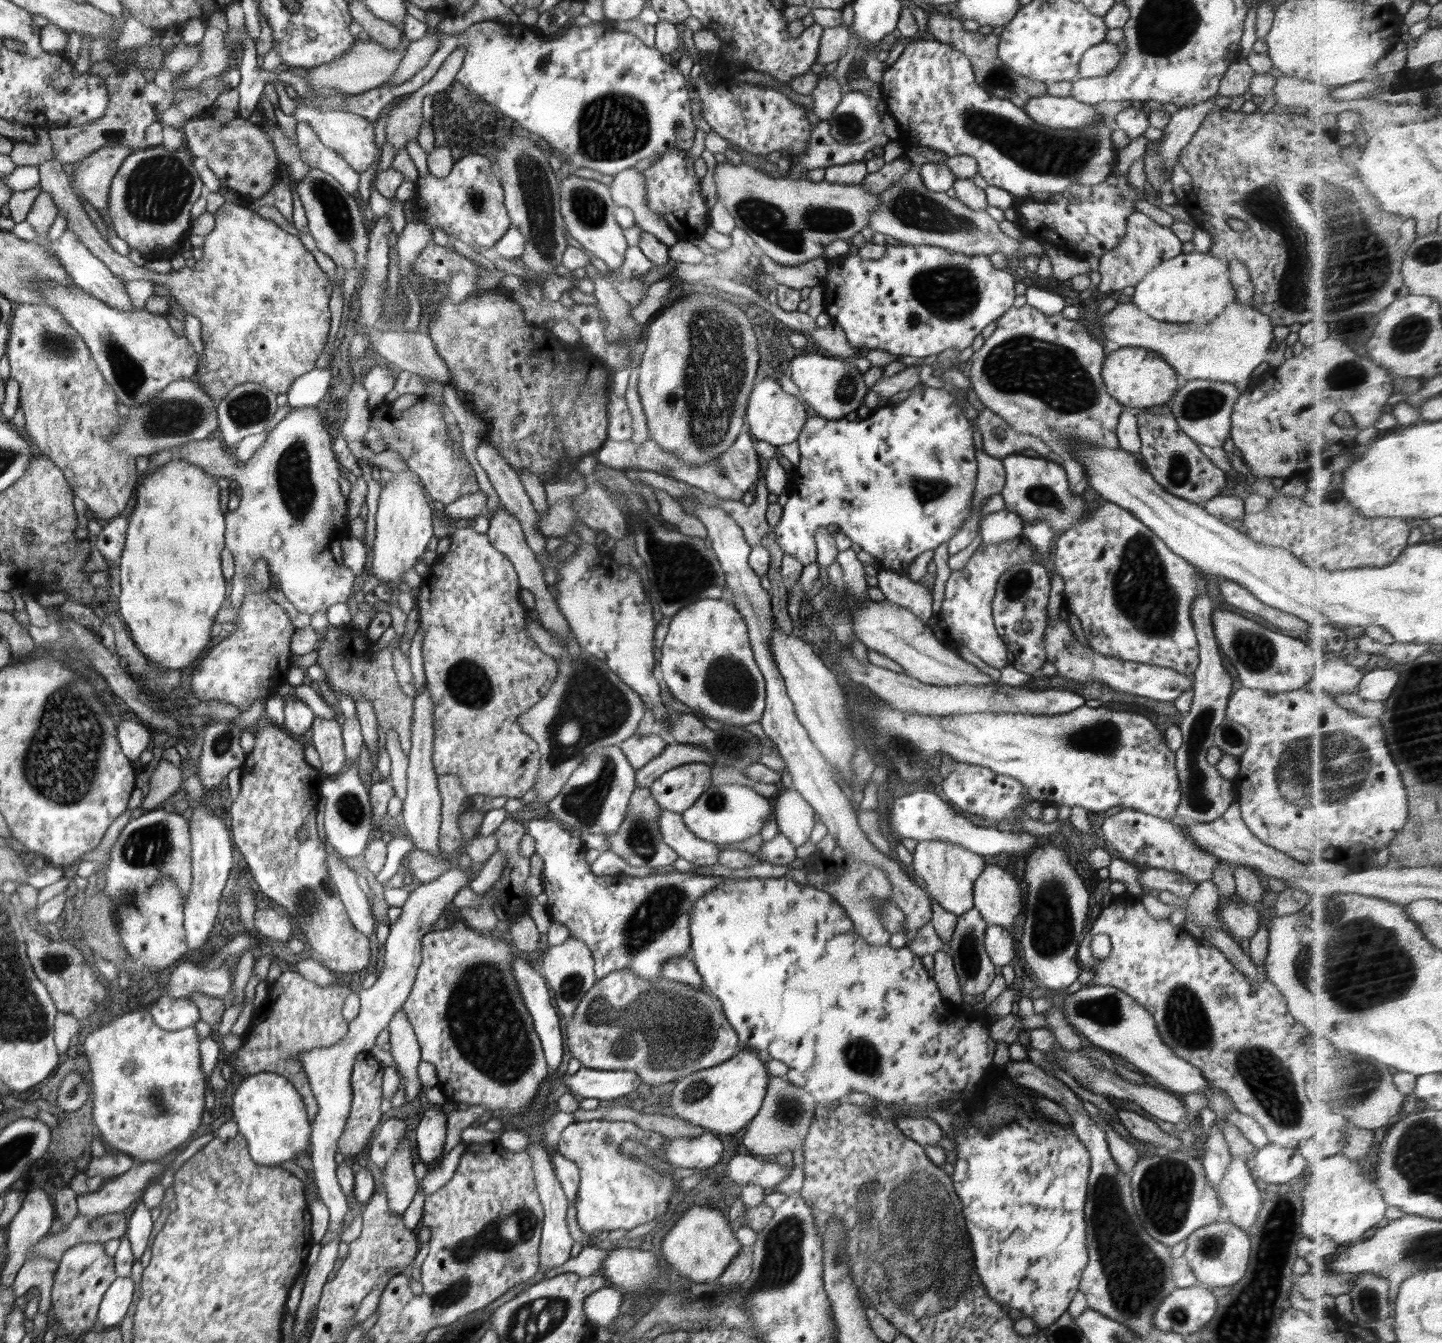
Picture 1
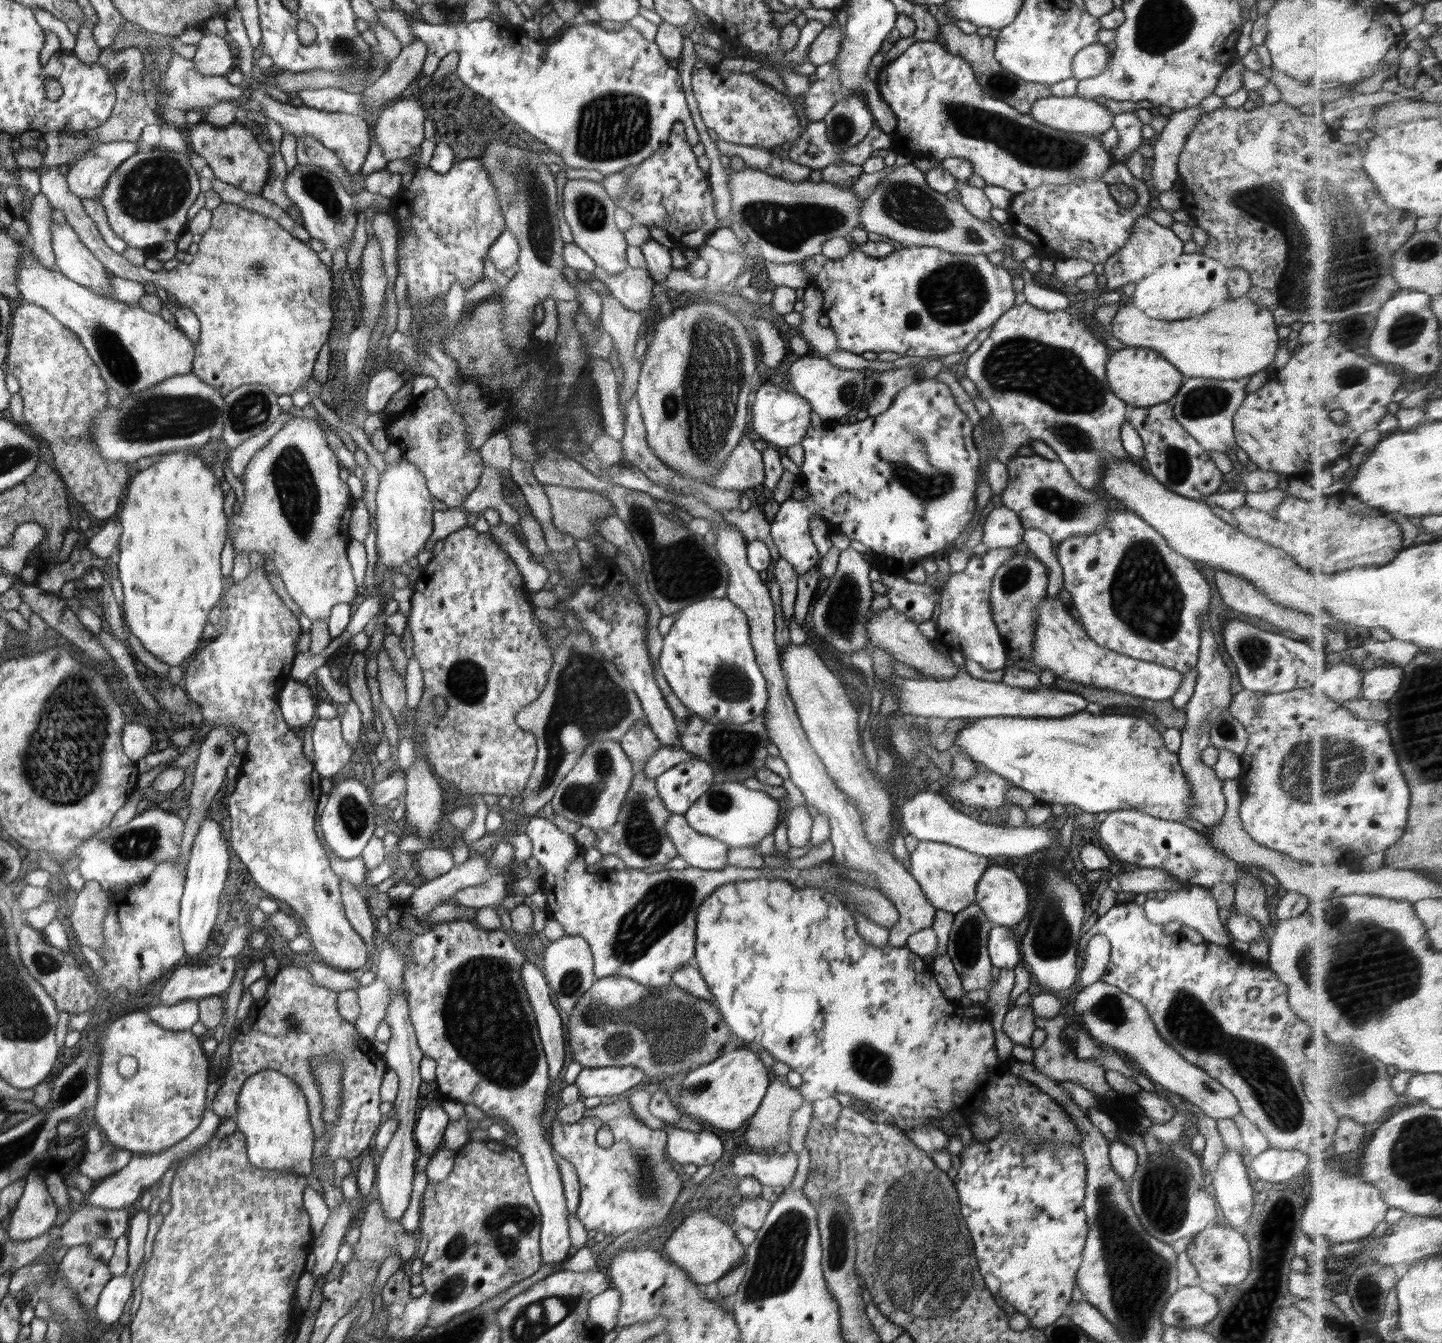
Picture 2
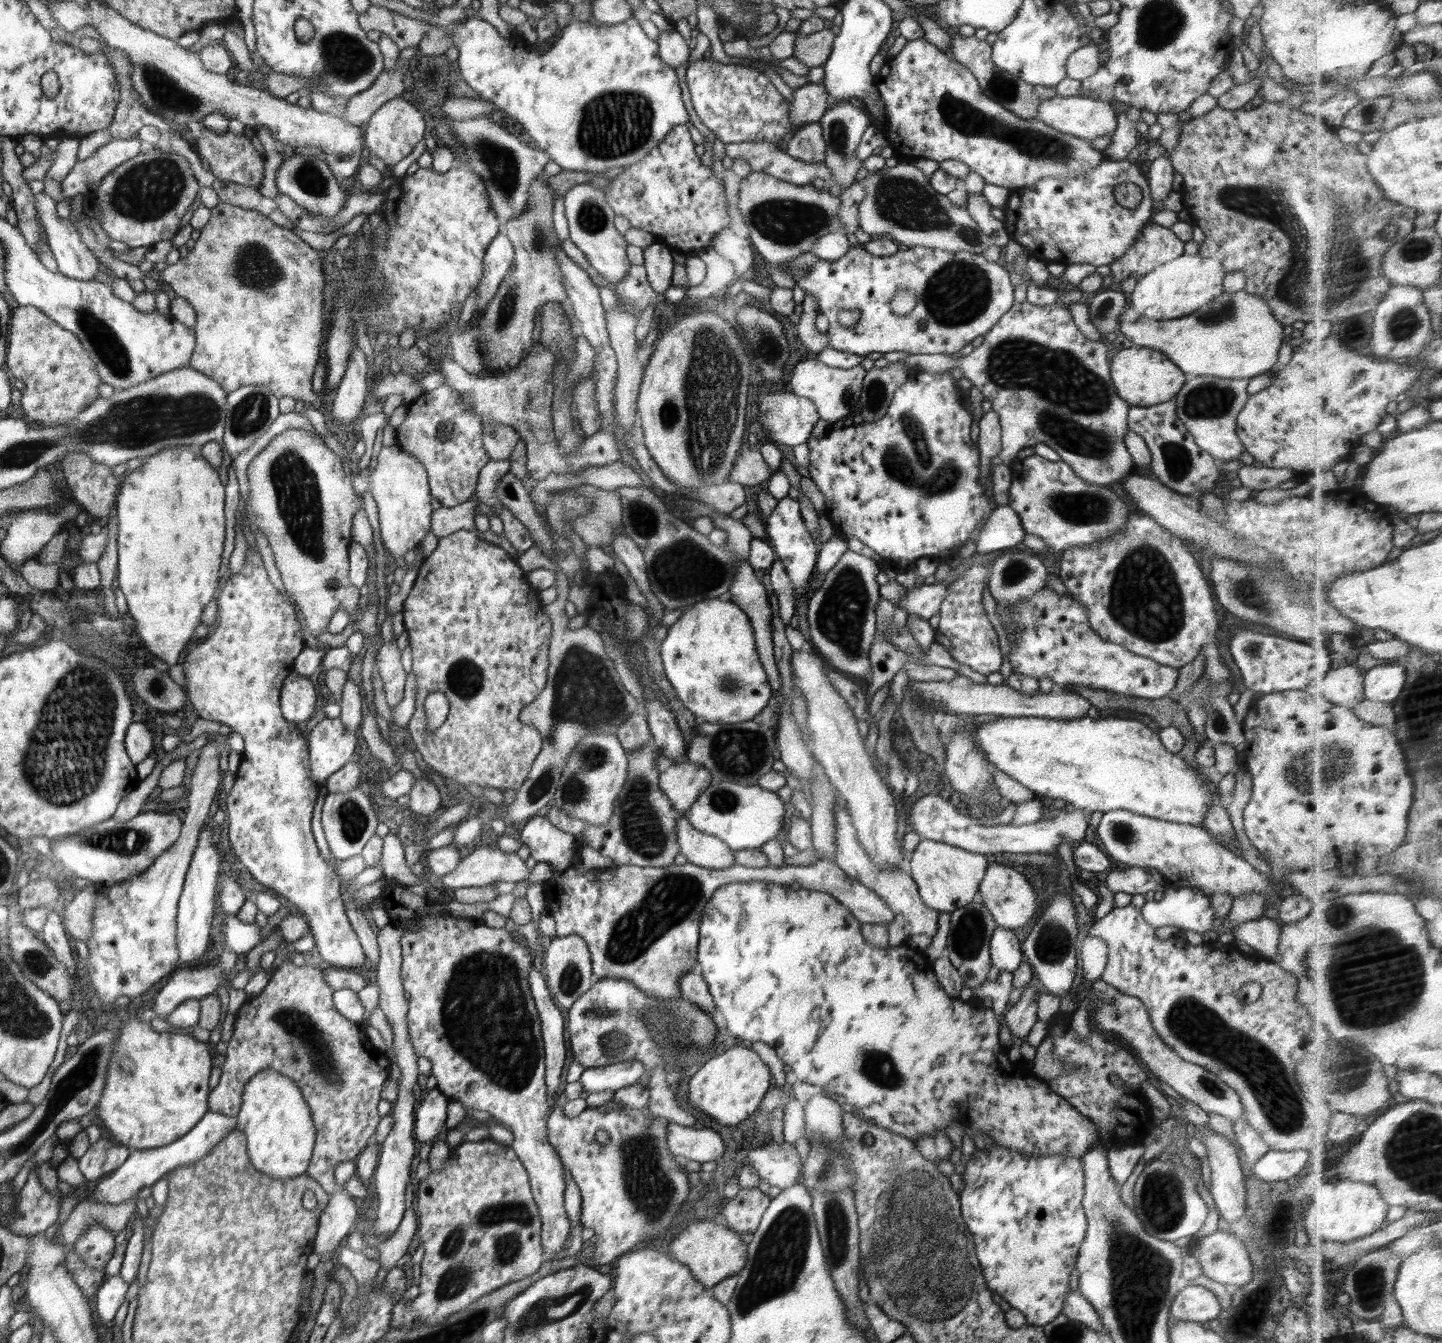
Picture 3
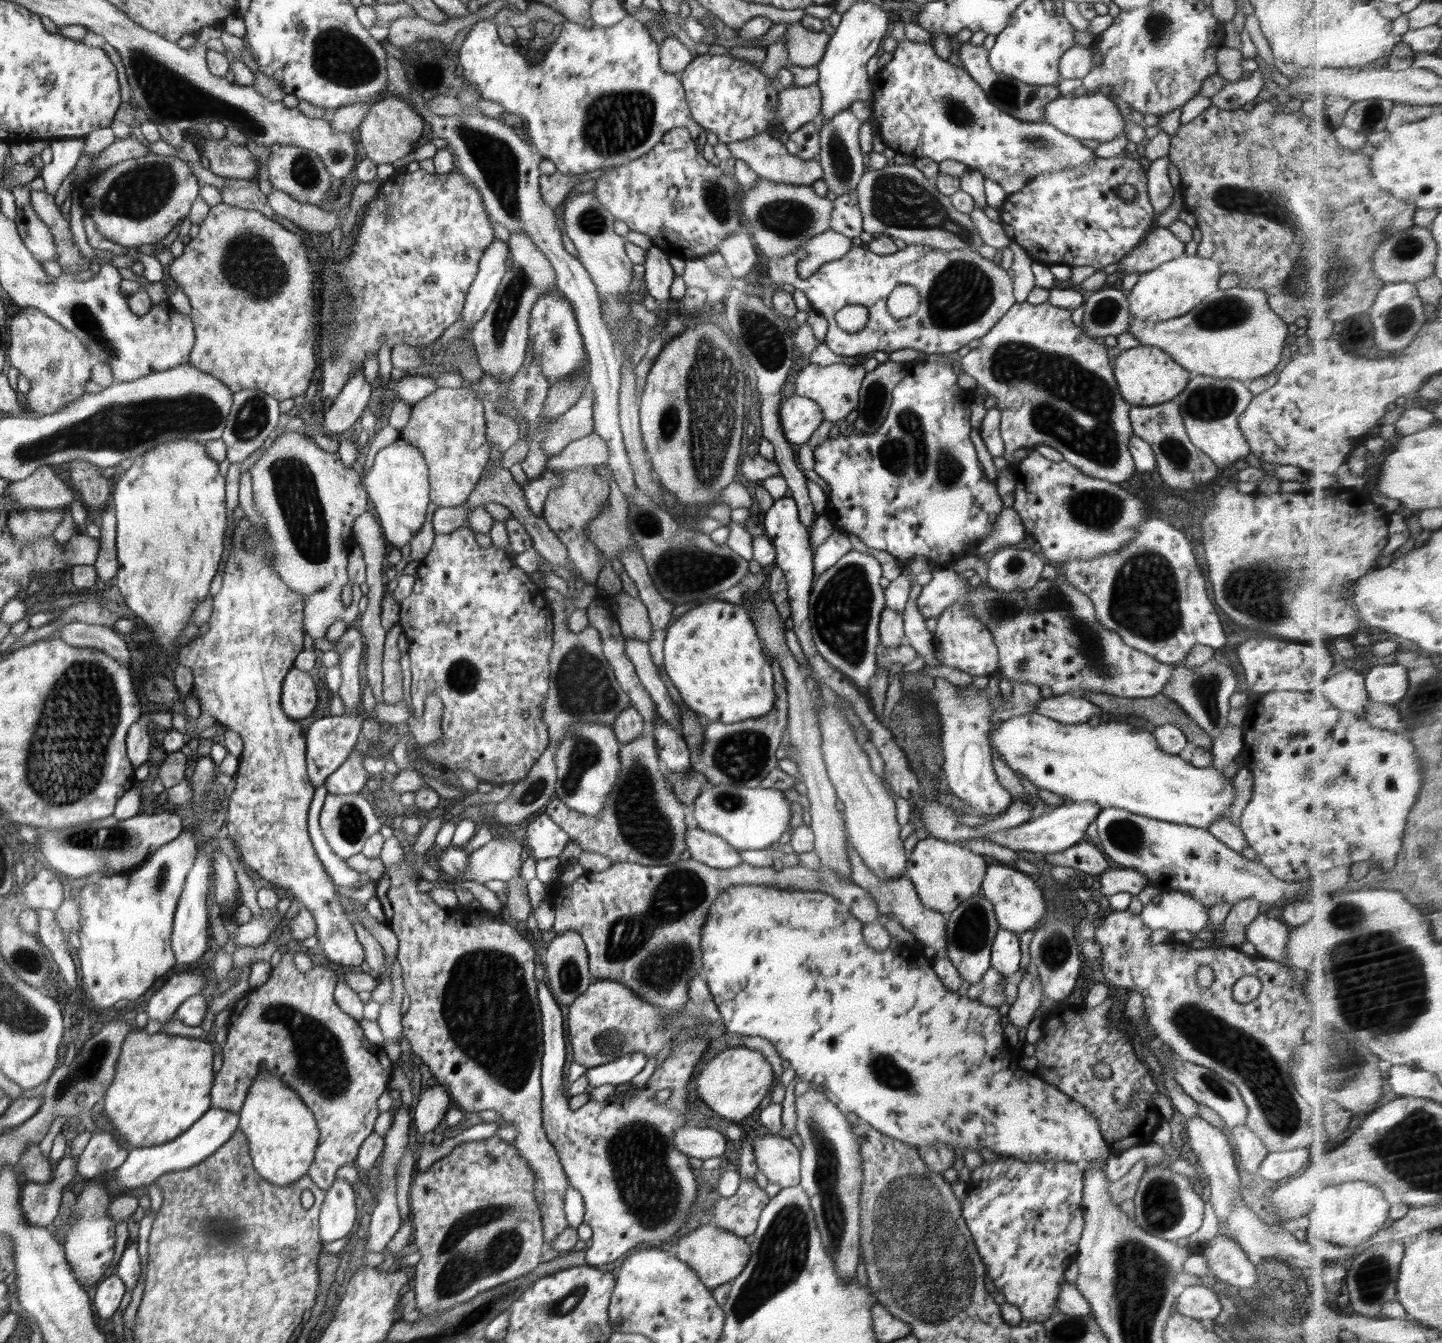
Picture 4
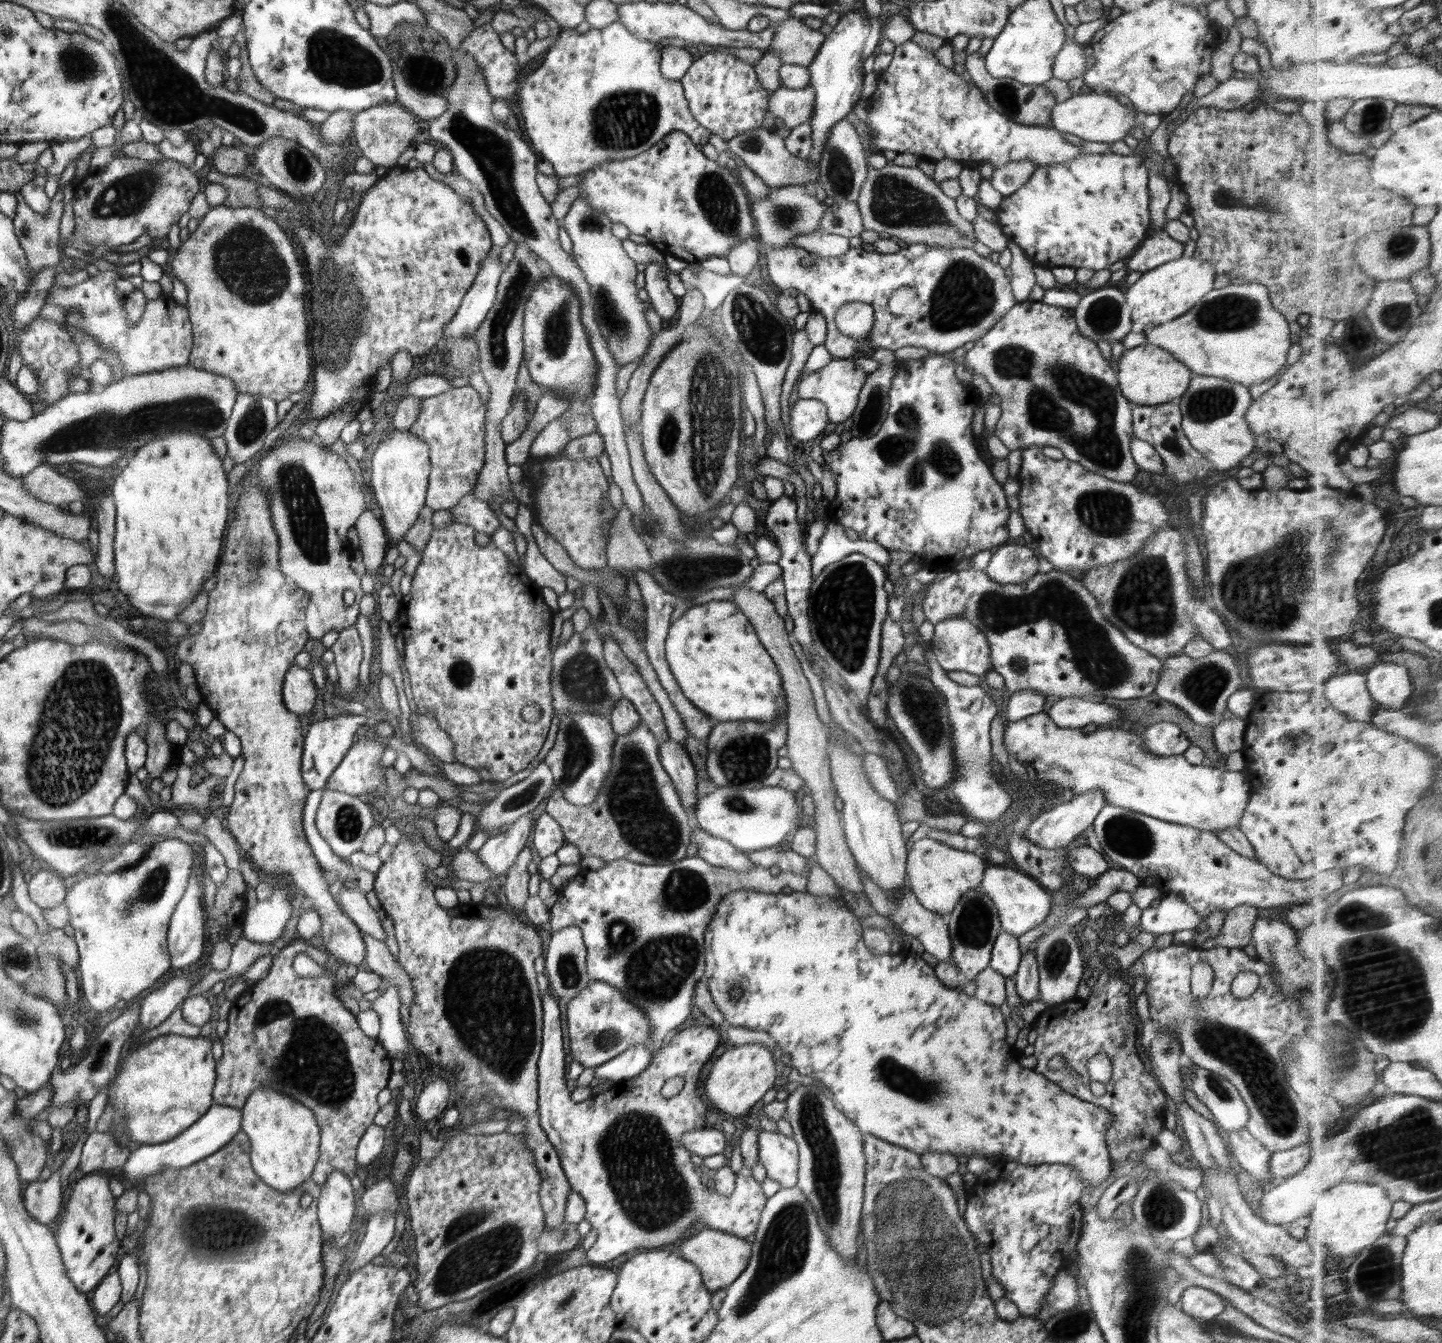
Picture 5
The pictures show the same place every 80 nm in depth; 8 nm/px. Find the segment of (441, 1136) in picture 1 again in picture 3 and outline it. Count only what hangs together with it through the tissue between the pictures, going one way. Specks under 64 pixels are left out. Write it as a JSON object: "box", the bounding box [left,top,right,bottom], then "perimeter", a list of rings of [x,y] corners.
{"box":[414,1083,450,1143],"perimeter":[[[432,1083],[422,1095],[422,1100],[415,1113],[414,1136],[420,1142],[434,1143],[446,1128],[447,1106],[450,1099]]]}

